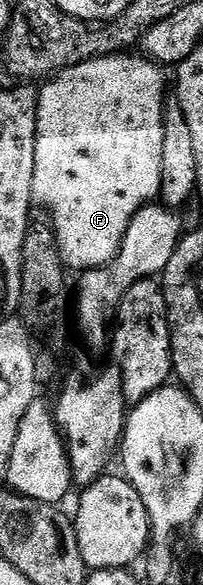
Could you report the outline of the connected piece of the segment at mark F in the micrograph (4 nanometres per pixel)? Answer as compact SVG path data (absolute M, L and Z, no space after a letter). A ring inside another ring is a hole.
M116 54L100 56L97 60L87 60L64 72L58 73L46 81L44 88L38 89L39 110L37 112L37 150L35 151L35 173L33 174L33 200L36 205L47 208L49 223L55 229L59 250L63 253L66 267L90 270L106 268L119 252L129 222L139 212L158 197L161 190L161 148L163 146L163 76L160 65L136 54Z

